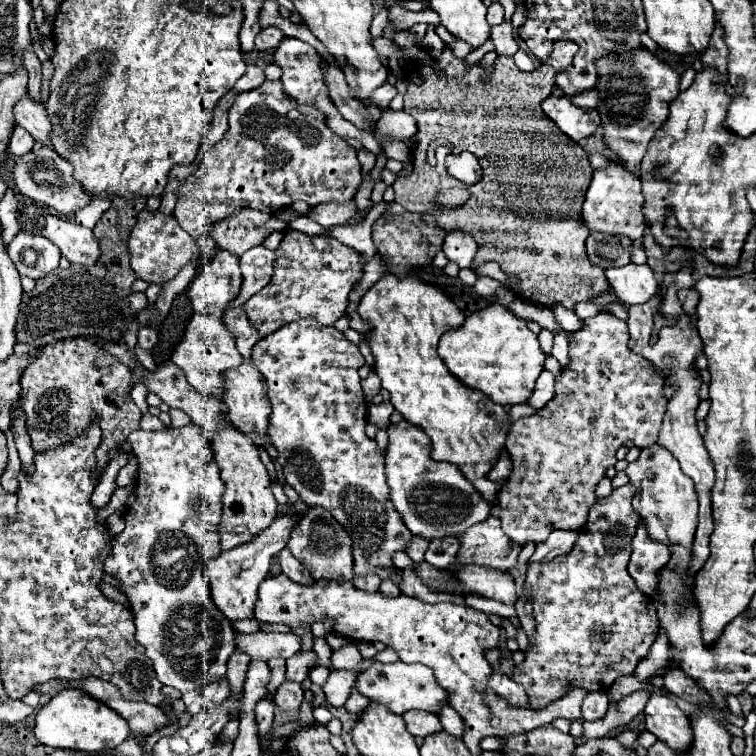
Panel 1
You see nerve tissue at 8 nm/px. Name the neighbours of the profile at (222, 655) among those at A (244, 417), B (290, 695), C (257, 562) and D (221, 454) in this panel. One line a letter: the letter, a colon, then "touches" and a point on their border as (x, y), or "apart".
A: apart
B: apart
C: touches (210, 591)
D: touches (220, 476)

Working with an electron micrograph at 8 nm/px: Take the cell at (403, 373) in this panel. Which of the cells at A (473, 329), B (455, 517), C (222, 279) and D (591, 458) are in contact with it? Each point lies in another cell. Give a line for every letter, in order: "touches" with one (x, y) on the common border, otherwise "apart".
A: touches (454, 375)
B: touches (448, 461)
C: apart
D: touches (506, 435)

